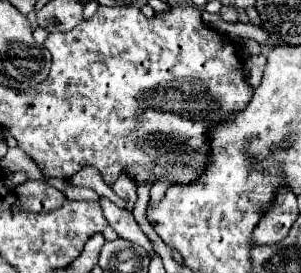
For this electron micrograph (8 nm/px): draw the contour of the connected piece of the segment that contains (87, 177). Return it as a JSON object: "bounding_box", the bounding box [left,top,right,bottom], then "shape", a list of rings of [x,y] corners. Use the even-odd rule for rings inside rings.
{"bounding_box":[71,167,125,207],"shape":[[[85,167],[81,169],[79,173],[75,173],[75,177],[71,177],[71,183],[73,185],[83,185],[83,187],[91,187],[93,191],[97,191],[97,195],[103,195],[103,197],[111,197],[111,201],[115,201],[115,205],[119,207],[125,207],[125,199],[121,199],[119,195],[115,195],[115,191],[103,183],[99,171],[95,167]]]}

